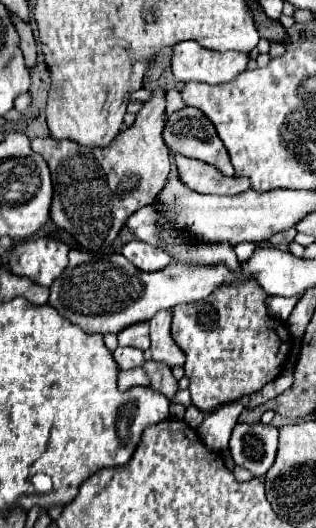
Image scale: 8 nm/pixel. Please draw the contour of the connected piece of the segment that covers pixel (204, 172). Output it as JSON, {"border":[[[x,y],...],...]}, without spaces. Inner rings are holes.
{"border":[[[175,155],[179,179],[193,187],[197,193],[209,193],[209,195],[239,195],[251,187],[249,179],[245,177],[225,177],[217,167],[207,165],[197,159],[187,159],[181,155]]]}

